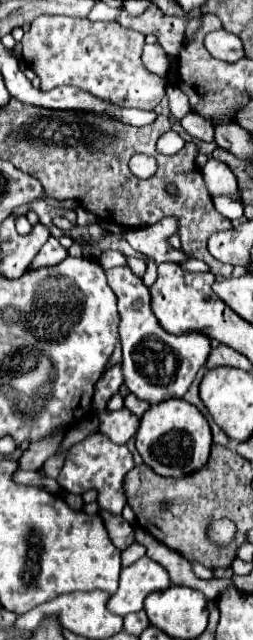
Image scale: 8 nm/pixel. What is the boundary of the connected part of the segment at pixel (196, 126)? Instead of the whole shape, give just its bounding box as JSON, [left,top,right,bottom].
[180,111,214,141]

